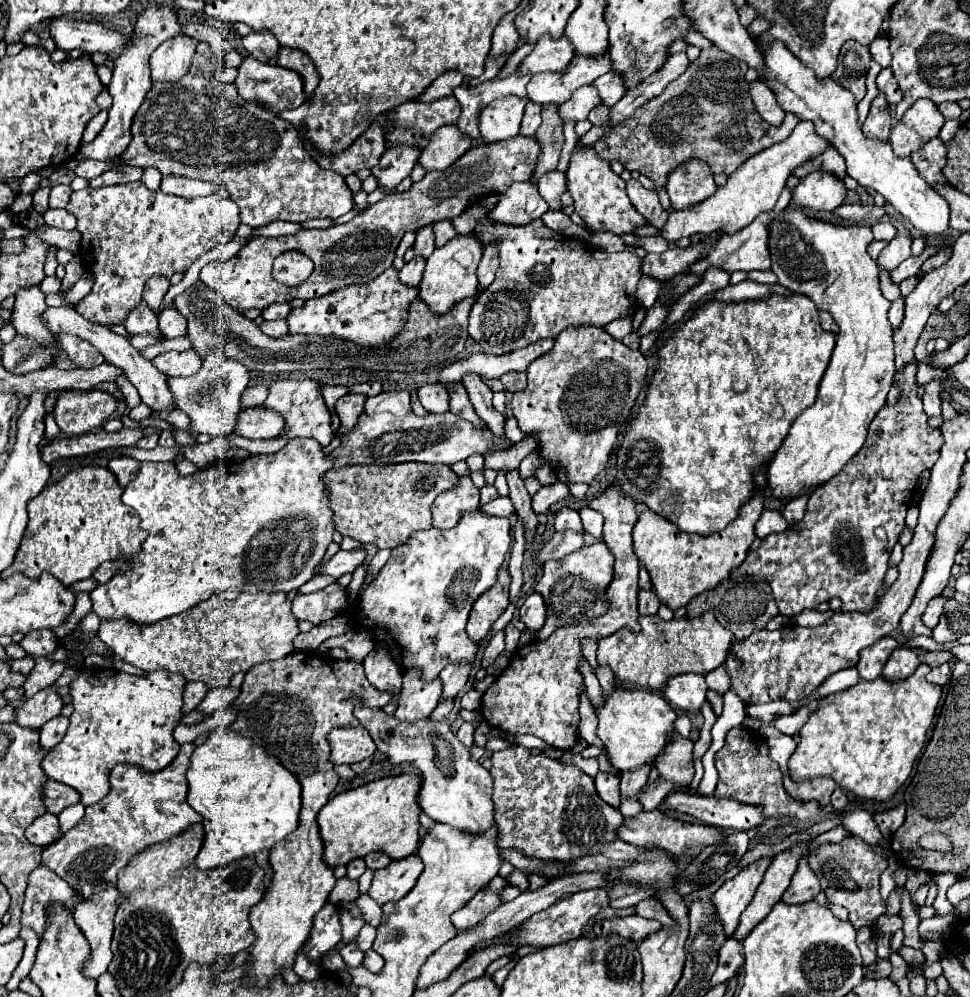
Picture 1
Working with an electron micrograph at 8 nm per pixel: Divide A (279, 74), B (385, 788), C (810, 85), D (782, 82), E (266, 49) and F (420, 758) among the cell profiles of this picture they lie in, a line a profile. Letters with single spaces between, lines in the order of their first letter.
A
B
C D
E
F

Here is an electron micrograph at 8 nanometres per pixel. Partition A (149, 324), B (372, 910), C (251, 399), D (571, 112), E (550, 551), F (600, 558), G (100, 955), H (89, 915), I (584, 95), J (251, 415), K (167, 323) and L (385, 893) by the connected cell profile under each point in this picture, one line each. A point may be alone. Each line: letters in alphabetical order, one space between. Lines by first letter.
A
B
C
D I
E
F
G H
J
K
L

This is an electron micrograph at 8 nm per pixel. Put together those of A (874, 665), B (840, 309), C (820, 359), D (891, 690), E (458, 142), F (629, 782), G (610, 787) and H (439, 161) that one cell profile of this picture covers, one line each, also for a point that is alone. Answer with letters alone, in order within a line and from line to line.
A
B
C
D
E H
F
G

